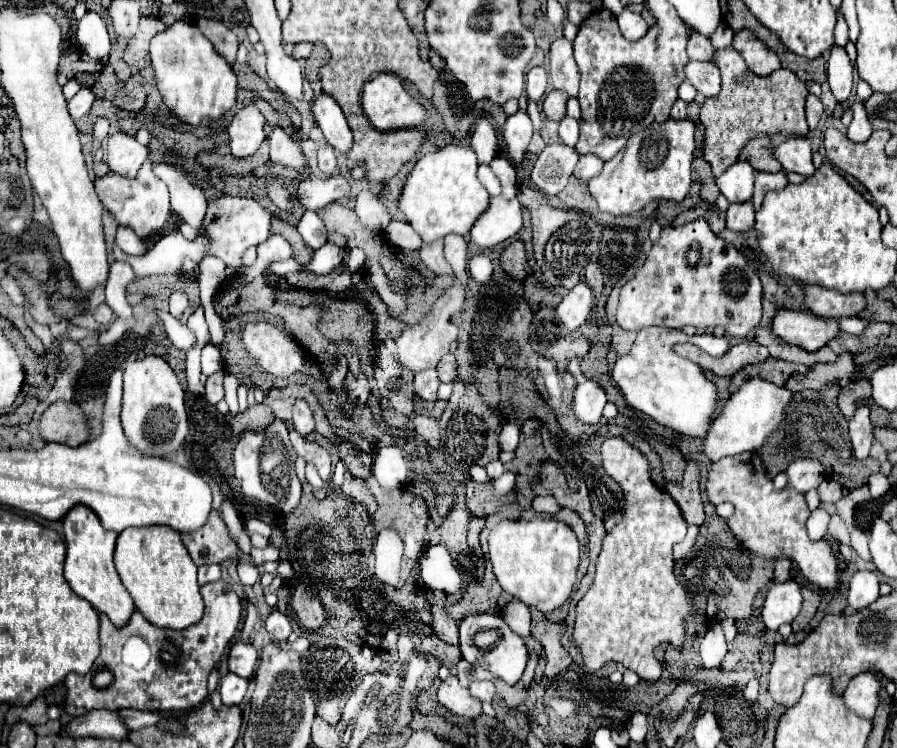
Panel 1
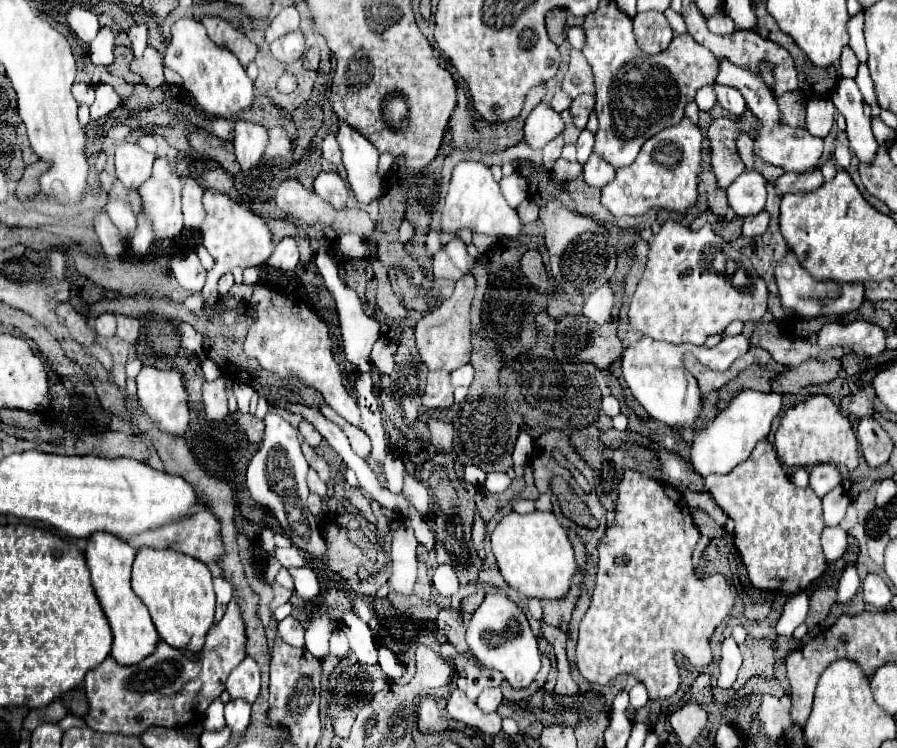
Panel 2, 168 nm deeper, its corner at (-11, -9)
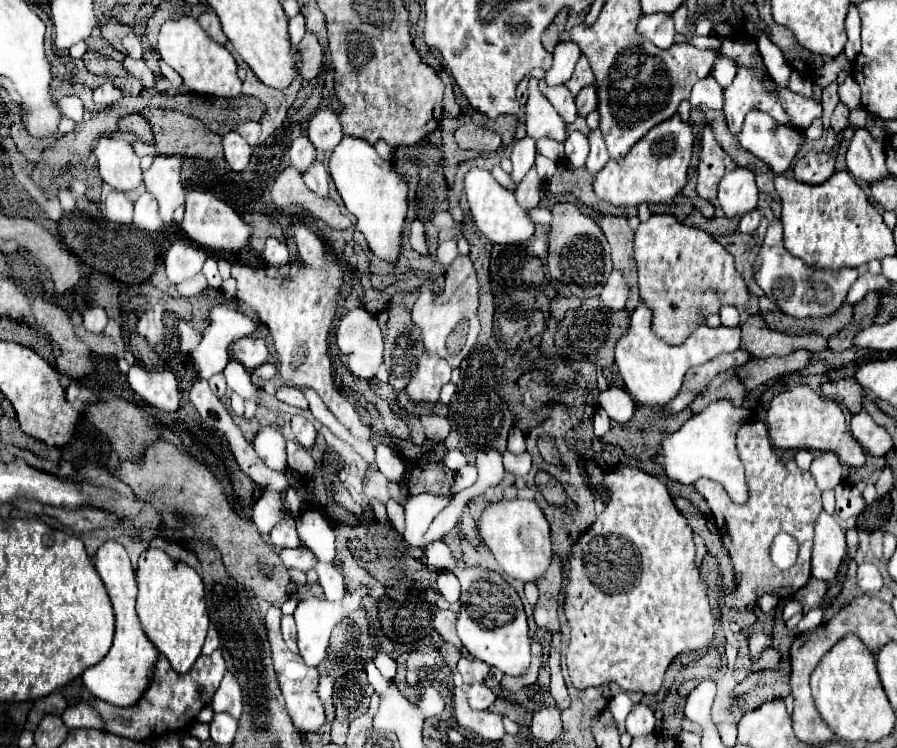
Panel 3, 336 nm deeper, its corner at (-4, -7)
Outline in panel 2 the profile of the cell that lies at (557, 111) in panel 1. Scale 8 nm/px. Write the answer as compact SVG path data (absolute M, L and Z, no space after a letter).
M579 95L577 99L573 99L573 105L571 105L569 113L573 117L573 123L579 129L585 129L587 117L589 117L589 113L591 113L593 107L595 107L595 97L593 95Z

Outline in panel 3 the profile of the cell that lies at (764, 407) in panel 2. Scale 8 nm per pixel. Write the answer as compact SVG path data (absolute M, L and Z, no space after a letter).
M720 399L710 403L702 413L688 419L678 431L666 437L656 451L656 463L660 463L670 479L680 483L694 483L700 477L714 479L724 485L732 501L744 503L748 499L748 487L744 479L744 469L736 449L736 433L738 429L748 423L752 409L734 405L728 399Z

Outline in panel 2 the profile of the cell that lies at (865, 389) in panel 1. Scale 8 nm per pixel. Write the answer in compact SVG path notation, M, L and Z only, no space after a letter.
M867 385L859 393L843 397L839 405L845 415L853 415L853 417L861 419L861 417L873 415L873 397L875 397L875 389L871 385Z

